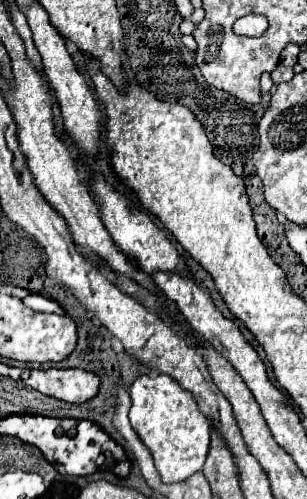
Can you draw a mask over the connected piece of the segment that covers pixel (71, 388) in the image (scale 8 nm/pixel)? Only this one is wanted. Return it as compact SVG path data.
M34 369L26 379L28 387L66 403L86 403L96 397L100 379L86 369Z

